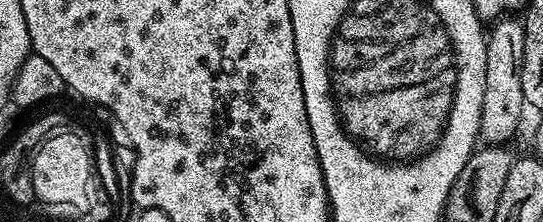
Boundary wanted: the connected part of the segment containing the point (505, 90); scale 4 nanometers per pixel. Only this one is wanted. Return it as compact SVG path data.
M502 16L492 26L487 34L487 84L483 84L480 141L485 144L505 144L516 132L521 122L521 110L525 106L521 79L525 24L520 17Z

